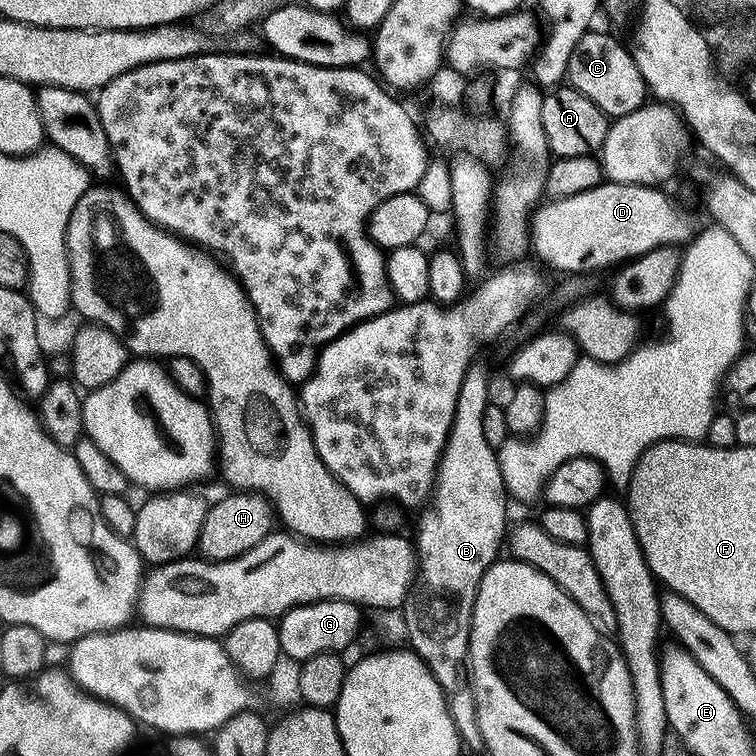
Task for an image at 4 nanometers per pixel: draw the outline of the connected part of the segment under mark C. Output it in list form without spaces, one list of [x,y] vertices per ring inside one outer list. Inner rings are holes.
[[[589,30],[574,48],[569,60],[567,83],[594,102],[609,118],[625,116],[643,108],[650,93],[629,45],[619,44],[608,32],[596,31]]]

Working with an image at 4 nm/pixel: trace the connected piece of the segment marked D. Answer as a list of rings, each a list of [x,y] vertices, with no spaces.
[[[603,182],[584,193],[541,203],[530,217],[531,251],[537,252],[550,267],[557,268],[560,272],[568,272],[564,274],[584,274],[580,272],[596,272],[599,268],[611,269],[613,266],[623,265],[650,250],[661,248],[663,244],[687,245],[694,236],[692,216],[686,209],[679,208],[666,193],[660,191],[664,190],[647,184]]]

